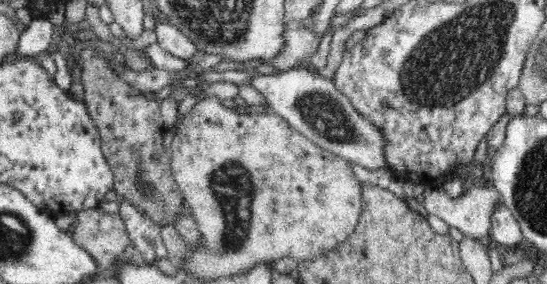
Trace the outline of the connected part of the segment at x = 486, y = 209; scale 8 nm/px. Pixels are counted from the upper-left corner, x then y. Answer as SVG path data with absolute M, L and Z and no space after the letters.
M470 185L457 198L451 198L442 186L426 188L422 195L425 196L423 205L429 215L441 218L449 227L456 228L463 235L469 236L469 238L480 240L488 239L493 209L497 208L499 202L502 202L501 196L499 196L493 185L484 188L476 188Z

